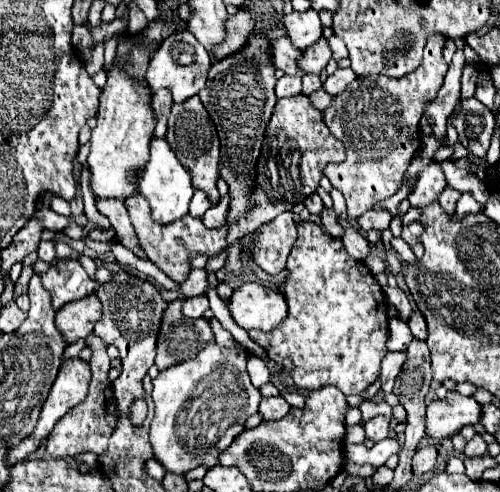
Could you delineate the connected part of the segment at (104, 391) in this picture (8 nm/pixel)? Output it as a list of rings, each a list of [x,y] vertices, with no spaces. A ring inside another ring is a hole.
[[[95,334],[87,336],[87,346],[93,350],[93,358],[89,360],[91,372],[93,372],[93,380],[89,384],[89,394],[87,398],[77,404],[75,408],[69,410],[69,414],[65,414],[57,426],[53,428],[53,432],[47,438],[45,444],[45,452],[51,458],[65,458],[65,456],[75,456],[81,452],[95,452],[99,456],[107,454],[107,442],[115,430],[115,420],[117,420],[117,408],[115,408],[115,398],[111,392],[111,384],[107,380],[107,372],[109,372],[109,356],[107,356],[107,344],[103,340],[99,340]]]

